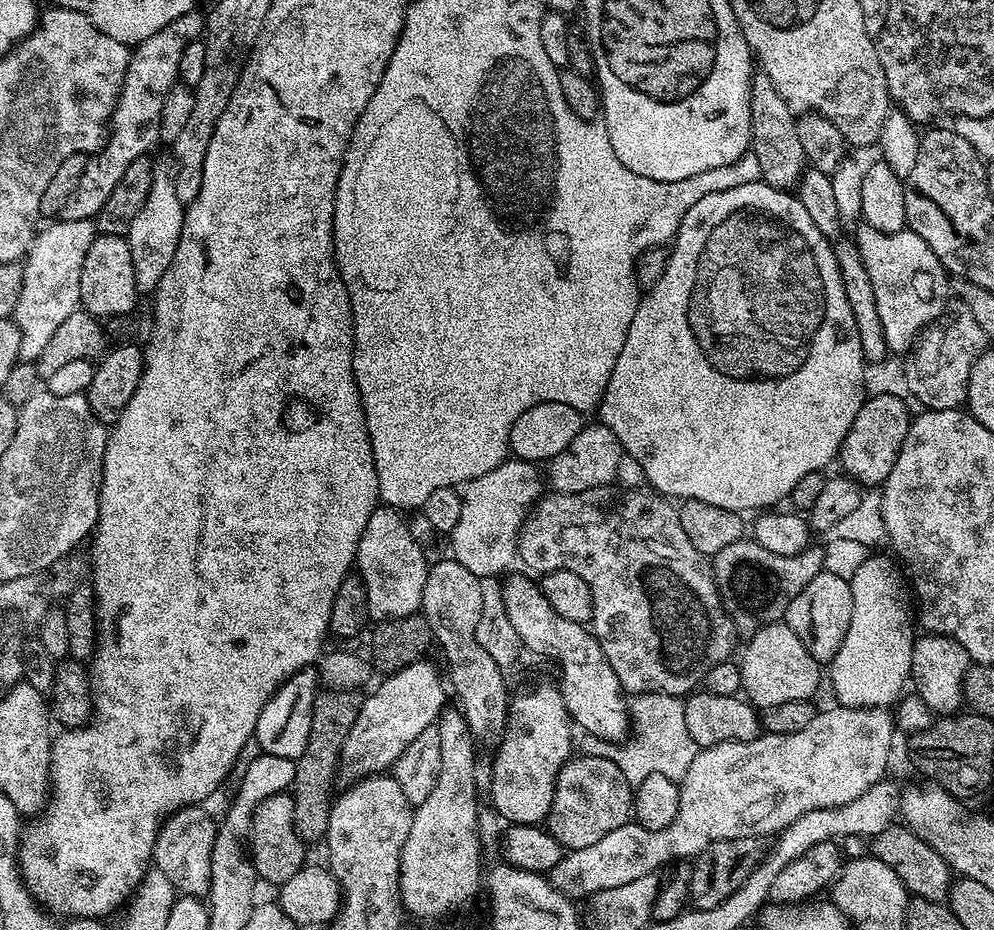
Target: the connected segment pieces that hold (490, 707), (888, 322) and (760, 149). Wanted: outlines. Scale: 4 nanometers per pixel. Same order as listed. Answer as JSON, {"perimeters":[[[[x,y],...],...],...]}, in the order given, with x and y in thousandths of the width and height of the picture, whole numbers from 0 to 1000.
{"perimeters":[[[[454,600],[434,605],[426,630],[423,658],[434,675],[436,689],[445,697],[451,712],[451,733],[461,748],[459,757],[469,772],[471,787],[482,801],[501,800],[511,774],[513,743],[509,740],[507,720],[479,689],[479,674],[485,658],[484,620]]],[[[870,239],[862,240],[860,245],[860,267],[865,270],[865,281],[871,286],[871,295],[875,295],[875,308],[879,308],[891,372],[894,380],[912,380],[923,361],[955,330],[955,294],[951,292],[940,269],[936,269],[934,261],[924,256],[922,249],[910,247],[891,252],[887,247],[879,247],[879,243]]],[[[758,76],[755,92],[755,131],[757,132],[757,154],[755,161],[763,170],[767,183],[766,195],[780,202],[800,203],[809,186],[811,173],[807,153],[803,153],[803,125],[791,114],[791,105],[779,97],[779,88],[769,77]]]]}

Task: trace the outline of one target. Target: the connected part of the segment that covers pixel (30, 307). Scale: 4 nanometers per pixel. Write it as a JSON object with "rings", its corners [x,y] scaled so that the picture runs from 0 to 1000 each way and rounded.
{"rings":[[[59,234],[45,240],[33,253],[28,274],[22,281],[22,314],[18,316],[14,337],[15,346],[20,352],[21,388],[36,388],[42,375],[50,369],[54,355],[58,355],[64,343],[70,342],[70,338],[80,331],[82,282],[87,277],[87,269],[91,269],[98,253],[98,244],[93,237]]]}

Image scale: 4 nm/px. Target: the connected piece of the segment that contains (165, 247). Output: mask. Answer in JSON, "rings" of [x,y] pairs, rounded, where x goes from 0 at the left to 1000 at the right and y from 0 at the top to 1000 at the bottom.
{"rings":[[[166,172],[156,173],[151,206],[131,239],[127,253],[131,282],[135,284],[135,303],[141,316],[156,315],[159,303],[163,303],[163,295],[167,295],[167,290],[171,290],[171,282],[175,282],[175,269],[179,269],[179,256],[183,252],[187,222],[179,213],[174,177]]]}

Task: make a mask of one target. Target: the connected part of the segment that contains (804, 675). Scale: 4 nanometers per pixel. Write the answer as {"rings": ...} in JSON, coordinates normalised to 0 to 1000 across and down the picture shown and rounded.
{"rings":[[[791,670],[767,673],[760,682],[752,685],[753,692],[742,705],[746,725],[746,744],[762,762],[774,763],[788,756],[817,753],[825,740],[826,711],[817,706],[815,699],[807,695],[807,686],[795,677]]]}

